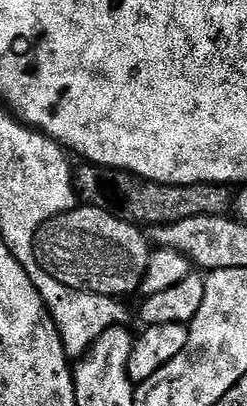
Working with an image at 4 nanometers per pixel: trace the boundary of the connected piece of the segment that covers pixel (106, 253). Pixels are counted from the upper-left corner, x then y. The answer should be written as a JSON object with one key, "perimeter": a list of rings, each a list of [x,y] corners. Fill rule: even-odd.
{"perimeter":[[[76,206],[68,212],[57,214],[39,227],[39,233],[35,236],[35,253],[43,269],[65,286],[79,288],[82,292],[97,292],[100,296],[123,298],[126,292],[131,292],[138,286],[139,280],[141,284],[140,274],[146,273],[147,264],[151,260],[152,249],[147,248],[149,240],[143,231],[142,227],[123,220],[112,212],[90,206]]]}

